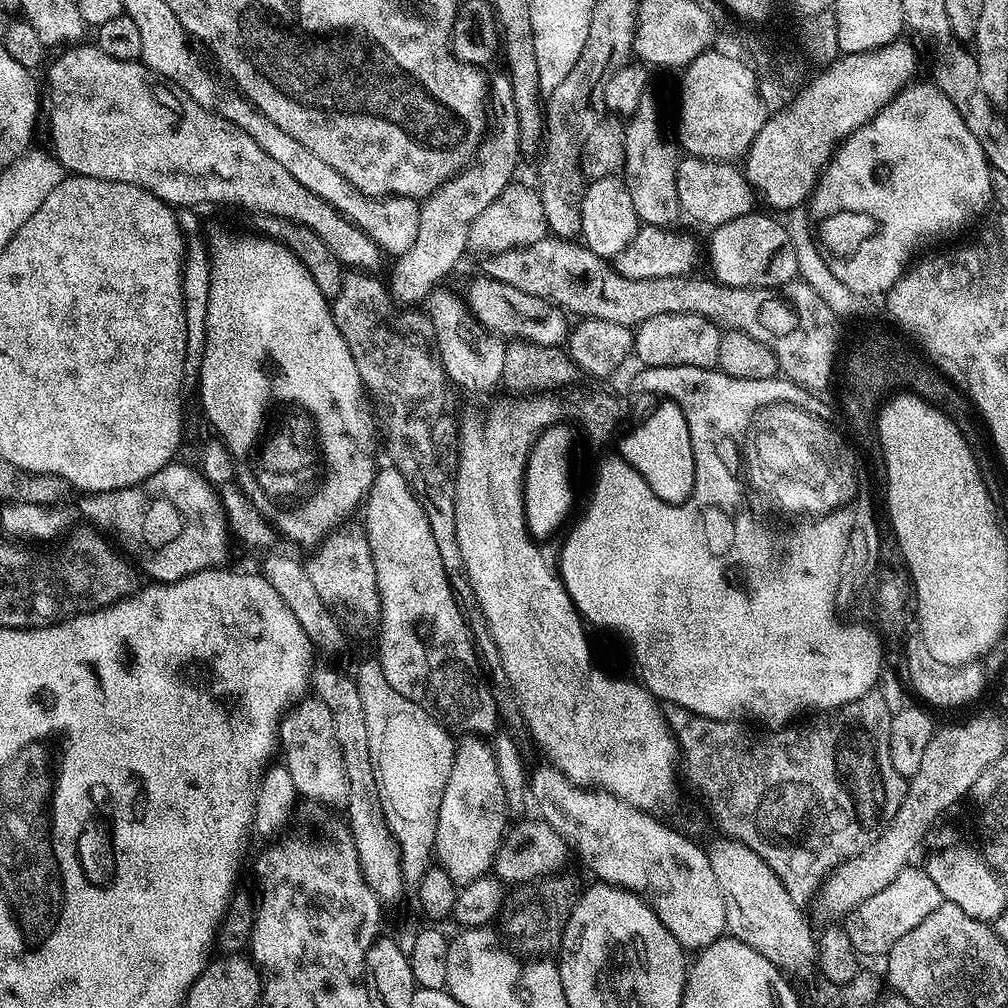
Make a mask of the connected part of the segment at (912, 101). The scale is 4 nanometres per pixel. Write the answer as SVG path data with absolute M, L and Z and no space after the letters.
M927 82L927 84L913 83L896 95L870 123L863 124L857 132L852 133L847 140L843 141L837 147L832 159L821 171L810 197L810 205L812 204L810 216L814 221L815 239L818 241L823 255L827 257L827 264L839 282L848 286L850 290L857 291L860 295L876 298L879 292L880 295L887 293L888 289L894 286L894 282L904 275L913 259L913 257L911 258L912 251L919 244L924 244L927 240L936 240L939 236L946 235L947 232L956 232L959 228L966 227L975 216L980 216L987 210L988 204L990 206L993 203L991 186L993 173L988 160L984 157L982 146L978 144L978 138L974 138L974 135L970 134L966 128L966 123L962 122L961 115L955 110L946 94L932 82Z

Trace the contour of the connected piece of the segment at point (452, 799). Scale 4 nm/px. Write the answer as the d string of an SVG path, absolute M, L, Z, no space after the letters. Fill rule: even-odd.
M483 739L461 740L464 741L456 744L456 757L452 759L450 778L442 794L434 847L435 863L444 868L458 886L493 871L496 853L510 824L508 799L500 767L496 765L496 753Z

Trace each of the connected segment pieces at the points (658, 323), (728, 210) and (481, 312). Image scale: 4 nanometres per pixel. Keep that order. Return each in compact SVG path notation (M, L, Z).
M658 314L658 318L646 318L646 322L642 322L635 329L634 335L636 337L636 347L634 349L635 359L640 359L639 362L643 367L653 368L654 366L694 366L695 368L707 368L709 370L716 368L718 362L718 342L722 335L720 325L710 322L706 318L702 318L698 314Z
M684 158L676 165L676 189L681 213L700 224L719 226L753 211L754 189L747 175L732 162Z
M480 274L466 291L469 311L483 329L506 335L506 338L523 338L534 344L563 345L570 331L569 317L564 309L549 300L526 294L526 290L514 290L499 278Z

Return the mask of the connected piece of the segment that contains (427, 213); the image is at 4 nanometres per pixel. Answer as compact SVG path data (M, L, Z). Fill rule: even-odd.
M478 152L474 160L475 163L460 175L447 180L421 203L418 238L414 238L414 242L395 257L396 265L392 268L390 296L397 305L419 305L416 303L423 298L424 292L430 291L463 258L464 252L469 251L468 227L472 225L472 220L482 214L482 210L490 206L490 202L494 202L494 198L498 198L508 184L513 183L514 177L506 166L506 156L488 158Z

